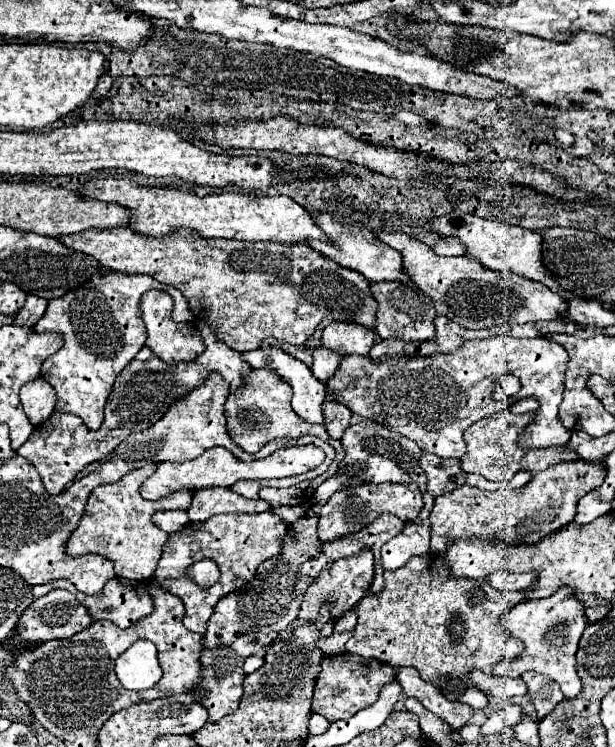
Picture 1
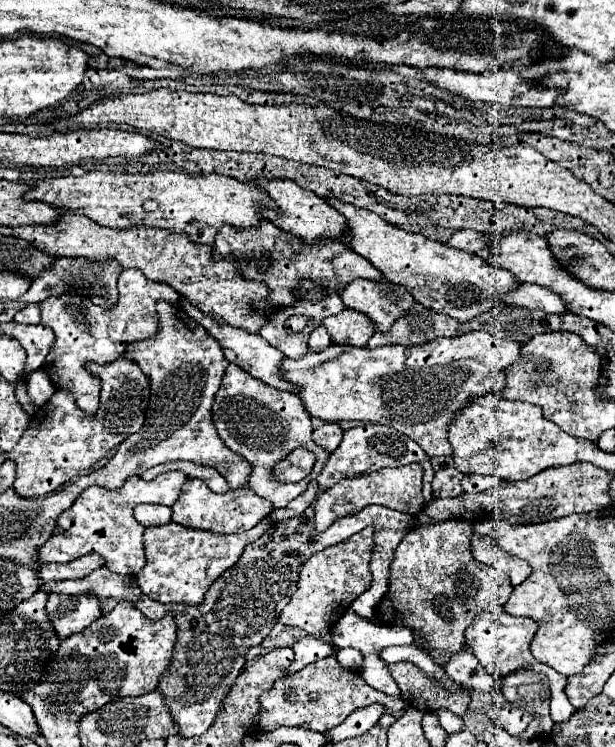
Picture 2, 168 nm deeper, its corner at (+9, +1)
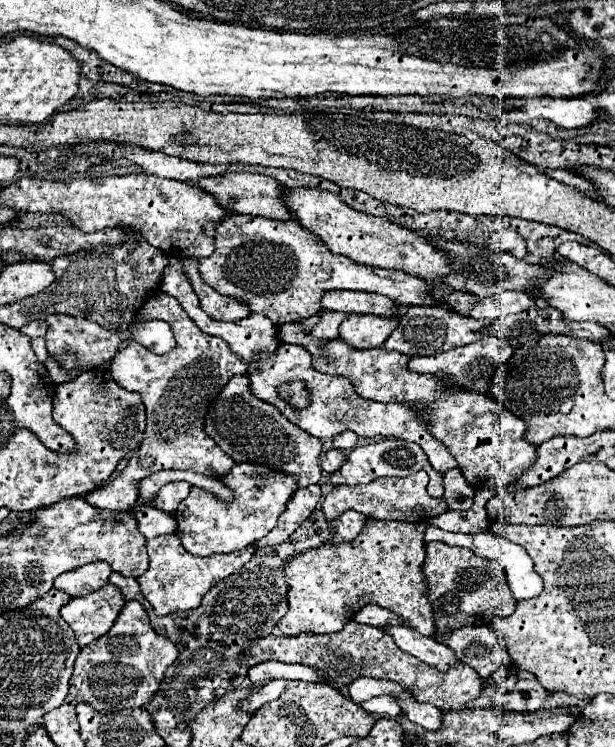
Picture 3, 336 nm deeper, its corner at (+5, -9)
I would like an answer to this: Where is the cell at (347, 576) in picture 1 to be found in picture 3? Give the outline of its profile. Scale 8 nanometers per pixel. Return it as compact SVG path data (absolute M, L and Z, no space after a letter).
M366 519L364 529L356 539L350 543L338 543L338 545L322 545L314 547L310 551L304 551L302 555L290 557L284 563L286 583L288 583L288 615L284 615L278 623L278 629L284 635L298 635L302 631L312 633L336 633L340 631L348 621L354 619L354 615L368 603L386 607L400 615L406 625L418 629L422 635L430 637L436 631L434 615L432 615L432 603L428 599L424 575L422 575L422 563L426 553L424 543L424 529L426 523L404 523L404 521L376 521Z

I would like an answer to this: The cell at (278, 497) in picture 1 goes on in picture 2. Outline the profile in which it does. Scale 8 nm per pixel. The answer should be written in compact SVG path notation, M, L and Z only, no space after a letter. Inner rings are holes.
M230 363L224 377L222 377L222 385L216 393L214 399L214 407L212 407L212 419L216 423L216 429L222 437L222 441L236 453L240 453L242 457L246 457L246 461L250 461L254 465L254 473L250 477L248 487L258 493L260 497L272 501L274 509L276 507L286 507L292 499L296 499L300 493L306 491L306 485L310 481L314 481L330 453L326 453L320 445L316 445L312 441L312 421L310 415L306 413L302 401L288 391L278 391L270 385L266 385L264 381L258 381L254 377L250 377L250 373L246 373L244 369L240 369L238 365ZM296 447L306 447L310 451L316 453L316 465L312 469L310 475L314 477L306 477L298 483L276 483L270 479L270 469L276 465L276 461L284 459L286 453L290 453Z

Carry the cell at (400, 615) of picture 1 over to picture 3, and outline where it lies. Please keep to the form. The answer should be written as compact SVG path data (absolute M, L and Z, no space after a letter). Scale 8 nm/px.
M430 543L426 545L426 561L422 571L428 585L428 597L434 605L438 633L460 629L464 625L482 625L492 617L504 617L516 609L516 599L506 581L504 567L494 559L482 559L470 549Z

